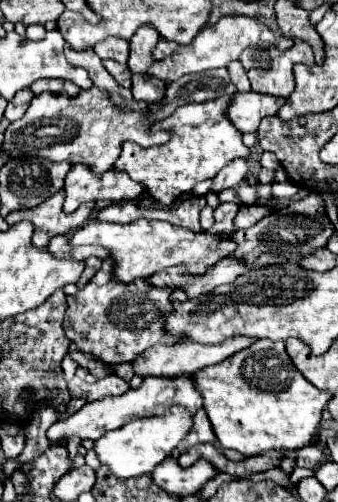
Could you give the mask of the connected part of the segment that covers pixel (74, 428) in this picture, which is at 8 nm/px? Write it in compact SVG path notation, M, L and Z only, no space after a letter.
M192 373L178 375L176 379L156 379L150 375L148 379L144 379L144 383L138 389L130 389L118 397L102 397L102 399L96 399L92 403L86 403L80 411L76 411L68 419L56 421L48 429L48 439L52 443L66 441L72 435L80 435L82 439L100 439L100 435L108 433L112 429L120 429L124 423L128 423L132 419L160 415L174 401L186 405L192 413L196 413L202 407L202 395L200 395L200 391L196 391L196 385L192 383Z

